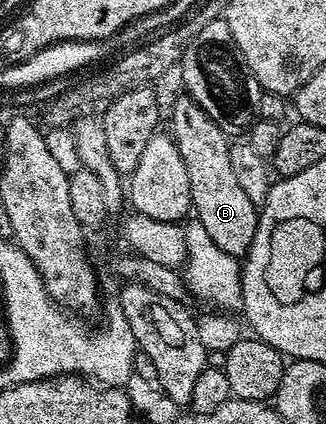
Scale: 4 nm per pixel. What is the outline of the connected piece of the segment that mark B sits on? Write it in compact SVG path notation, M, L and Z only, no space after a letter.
M188 94L181 96L173 103L173 131L171 138L177 143L179 153L187 165L187 181L191 181L191 201L197 215L196 222L207 229L211 241L223 249L223 253L244 257L255 241L255 229L259 218L259 207L243 193L229 156L230 136L226 135L194 99Z

